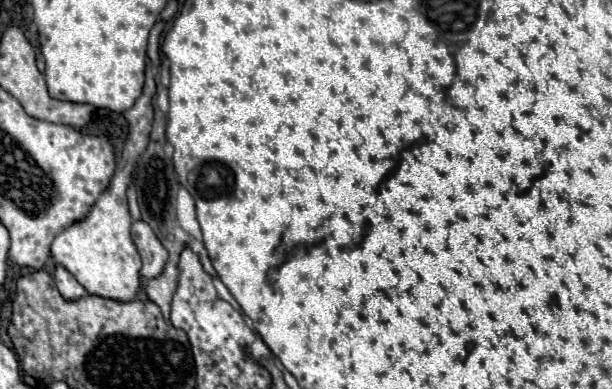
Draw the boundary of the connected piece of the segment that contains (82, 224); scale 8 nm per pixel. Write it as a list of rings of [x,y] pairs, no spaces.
[[[146,71],[146,85],[138,101],[134,103],[132,109],[124,113],[126,121],[130,123],[130,133],[124,143],[124,151],[120,157],[120,163],[116,167],[116,173],[112,175],[112,181],[108,189],[98,197],[98,201],[92,205],[90,213],[74,221],[70,227],[66,227],[62,233],[58,233],[50,245],[50,257],[54,259],[56,265],[62,265],[68,269],[78,283],[92,295],[100,295],[106,299],[116,299],[116,301],[132,301],[136,299],[140,291],[140,255],[132,243],[130,237],[130,225],[132,217],[128,213],[128,201],[126,201],[126,191],[132,179],[132,169],[136,165],[136,159],[146,151],[148,145],[148,135],[152,127],[152,97],[156,93],[156,83],[150,73]]]

